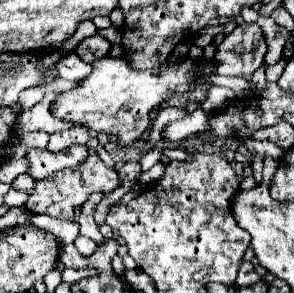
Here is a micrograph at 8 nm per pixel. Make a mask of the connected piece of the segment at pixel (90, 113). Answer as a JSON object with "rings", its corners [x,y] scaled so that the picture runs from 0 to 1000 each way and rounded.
{"rings":[[[340,198],[313,212],[313,246],[279,266],[245,307],[204,314],[170,362],[170,382],[224,416],[265,416],[327,451],[367,451],[415,471],[408,498],[435,498],[503,437],[503,382],[571,334],[571,314],[633,314],[660,287],[667,239],[646,205],[605,225],[558,232],[537,259],[531,239],[449,239],[415,198]]]}

